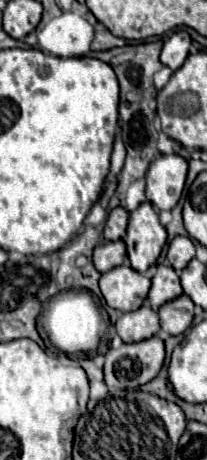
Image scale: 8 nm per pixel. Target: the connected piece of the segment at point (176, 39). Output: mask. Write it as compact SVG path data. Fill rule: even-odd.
M176 31L174 35L170 35L166 41L164 41L164 47L162 47L162 53L160 53L160 61L170 67L170 69L178 69L184 59L188 57L188 49L190 49L190 35L186 31Z

